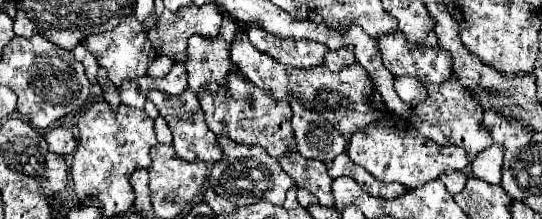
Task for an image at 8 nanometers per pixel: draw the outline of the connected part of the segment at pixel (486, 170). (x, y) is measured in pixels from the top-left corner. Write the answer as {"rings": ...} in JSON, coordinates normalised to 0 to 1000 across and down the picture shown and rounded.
{"rings":[[[910,658],[899,685],[887,685],[887,703],[876,712],[869,740],[873,804],[899,822],[902,840],[924,840],[924,758],[928,758],[928,667]]]}

